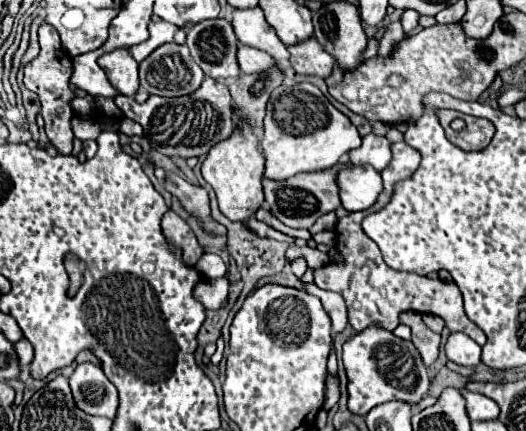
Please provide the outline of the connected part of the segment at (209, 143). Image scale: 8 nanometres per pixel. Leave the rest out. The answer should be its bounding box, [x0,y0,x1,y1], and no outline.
[115,78,237,158]

